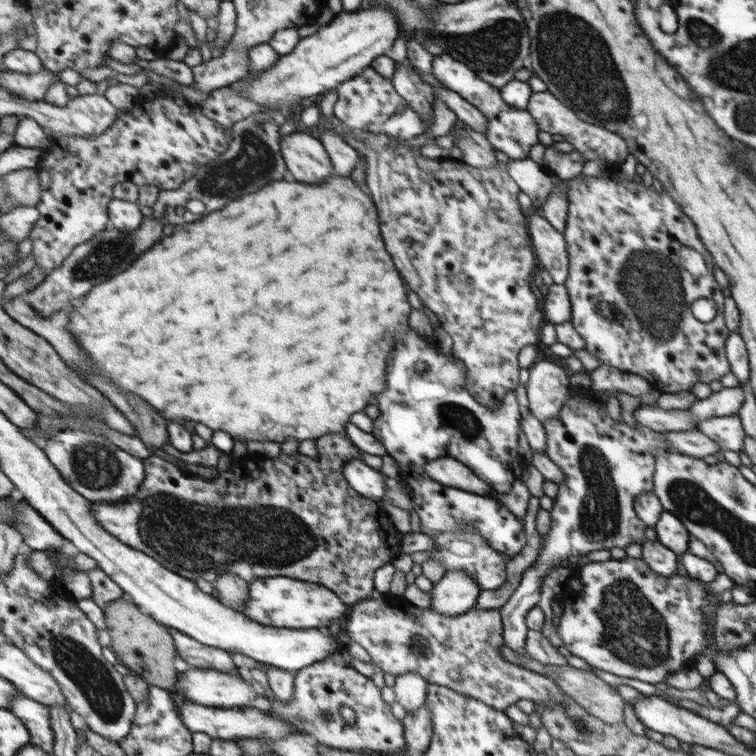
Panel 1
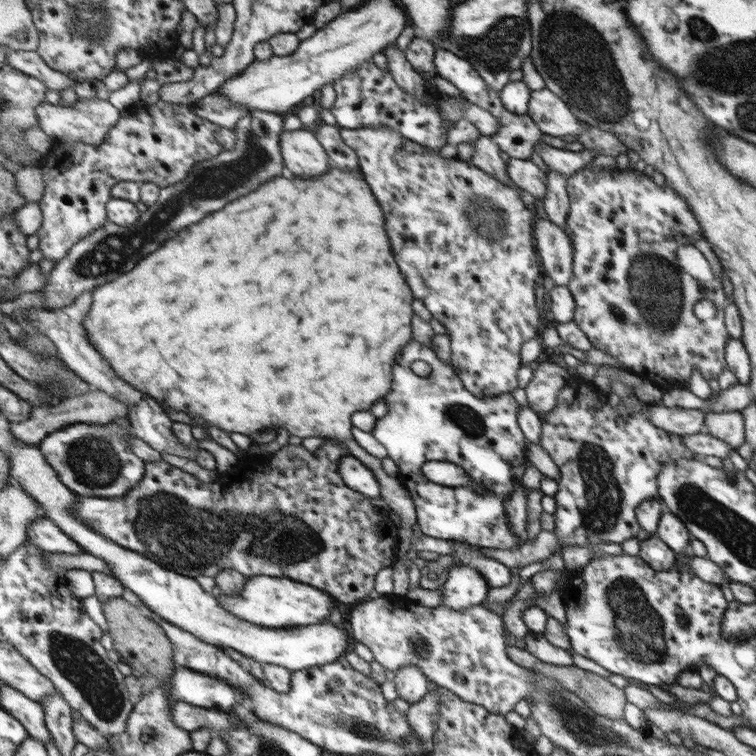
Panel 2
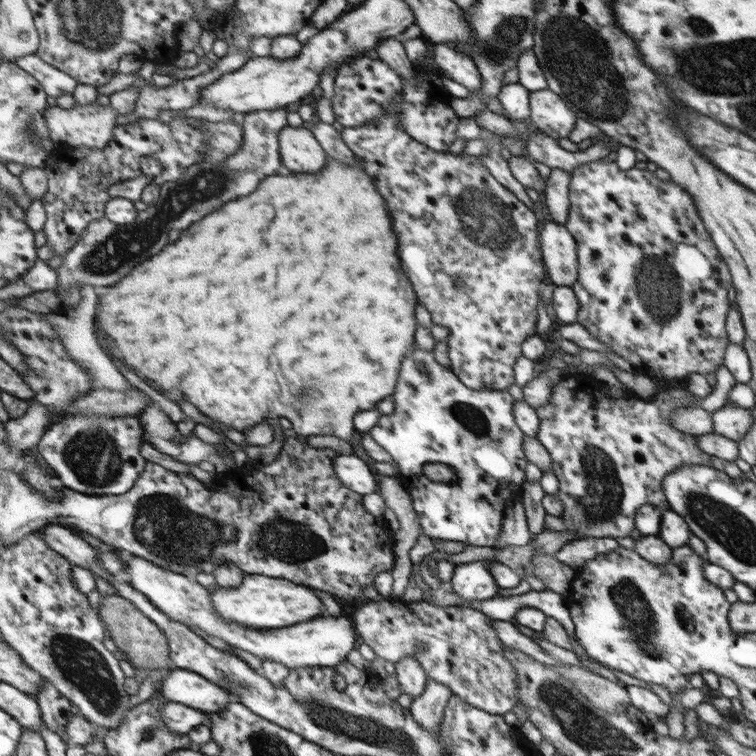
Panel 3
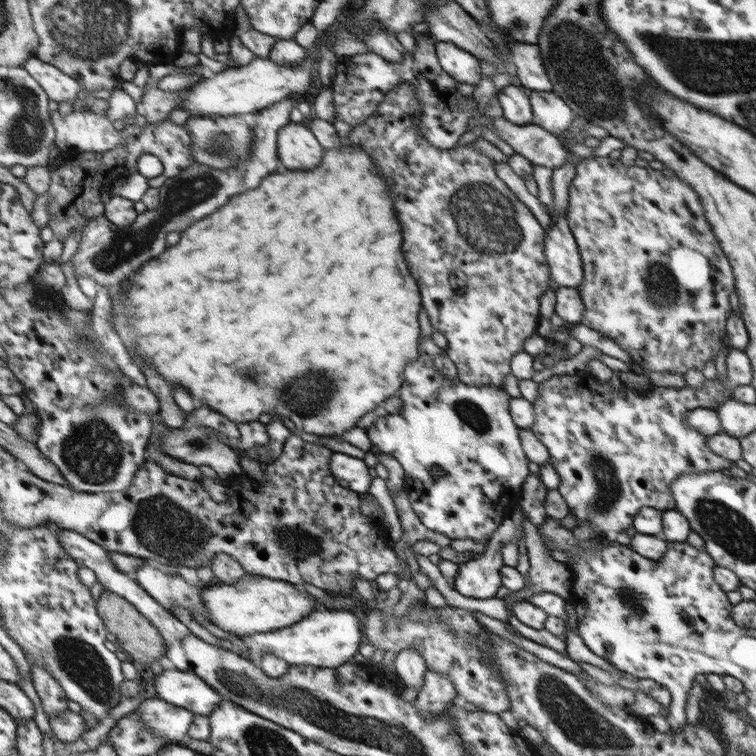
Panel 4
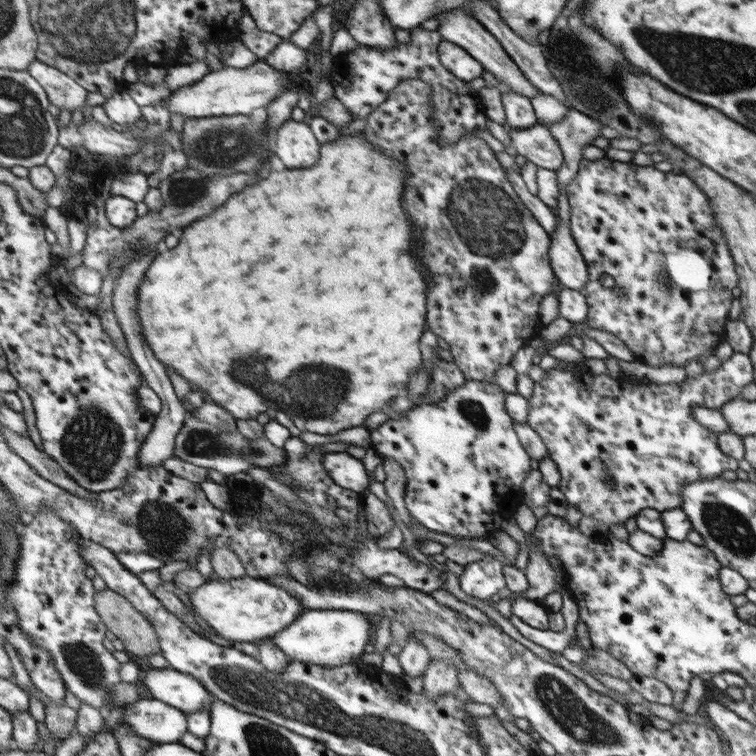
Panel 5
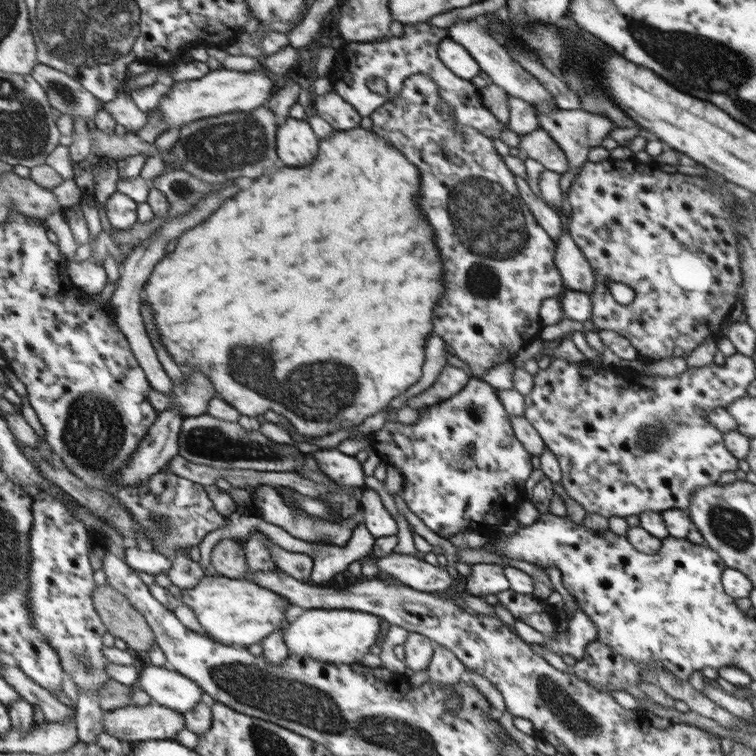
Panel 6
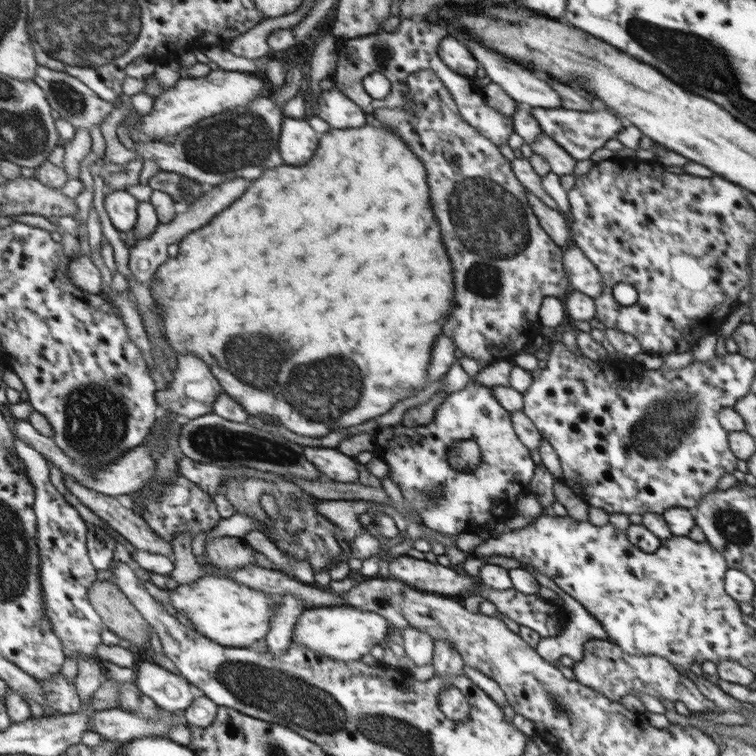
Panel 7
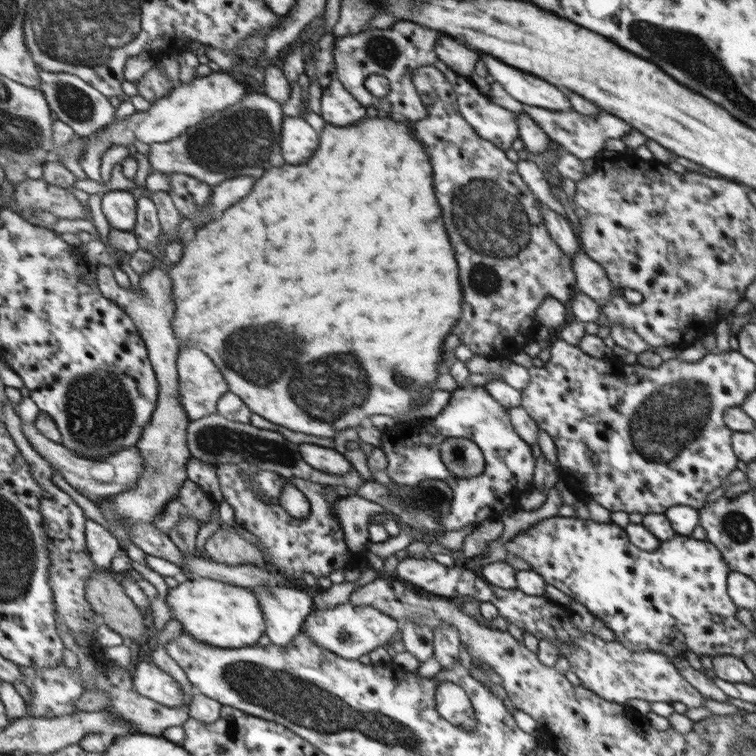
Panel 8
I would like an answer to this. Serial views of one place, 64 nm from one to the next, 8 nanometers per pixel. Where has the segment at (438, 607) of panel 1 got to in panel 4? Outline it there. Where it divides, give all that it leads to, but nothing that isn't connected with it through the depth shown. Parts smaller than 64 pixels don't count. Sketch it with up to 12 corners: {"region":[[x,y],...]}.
{"region":[[522,509],[505,519],[480,558],[458,565],[455,589],[480,600],[503,586],[502,545],[523,537]]}

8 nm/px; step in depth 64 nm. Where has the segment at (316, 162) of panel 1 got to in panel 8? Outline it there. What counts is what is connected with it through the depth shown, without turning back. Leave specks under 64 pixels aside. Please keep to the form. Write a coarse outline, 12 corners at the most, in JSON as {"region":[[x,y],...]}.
{"region":[[285,116],[280,146],[288,164],[318,148],[318,134],[302,116]]}

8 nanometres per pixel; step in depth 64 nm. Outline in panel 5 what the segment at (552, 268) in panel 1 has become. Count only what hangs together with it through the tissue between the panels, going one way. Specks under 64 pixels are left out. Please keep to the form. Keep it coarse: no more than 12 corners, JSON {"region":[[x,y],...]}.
{"region":[[559,188],[559,224],[550,260],[562,288],[583,291],[591,276],[572,235],[571,208]]}

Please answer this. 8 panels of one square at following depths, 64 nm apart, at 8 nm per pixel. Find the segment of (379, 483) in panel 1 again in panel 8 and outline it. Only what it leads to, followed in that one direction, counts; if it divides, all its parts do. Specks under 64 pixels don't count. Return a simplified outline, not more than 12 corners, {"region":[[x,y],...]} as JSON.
{"region":[[298,444],[302,459],[316,470],[344,476],[354,469],[336,449]]}

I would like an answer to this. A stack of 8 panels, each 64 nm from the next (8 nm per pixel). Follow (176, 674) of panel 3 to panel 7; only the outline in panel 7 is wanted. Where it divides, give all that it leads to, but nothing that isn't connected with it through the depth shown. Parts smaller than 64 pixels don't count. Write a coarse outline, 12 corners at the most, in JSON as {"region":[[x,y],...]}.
{"region":[[139,662],[141,692],[169,712],[201,695],[182,674]]}

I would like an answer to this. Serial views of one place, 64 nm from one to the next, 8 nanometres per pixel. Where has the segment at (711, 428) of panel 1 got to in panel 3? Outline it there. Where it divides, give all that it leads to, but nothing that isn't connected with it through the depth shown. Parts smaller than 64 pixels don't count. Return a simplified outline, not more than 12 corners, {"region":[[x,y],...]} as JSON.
{"region":[[728,403],[712,411],[712,433],[739,443],[751,409]]}

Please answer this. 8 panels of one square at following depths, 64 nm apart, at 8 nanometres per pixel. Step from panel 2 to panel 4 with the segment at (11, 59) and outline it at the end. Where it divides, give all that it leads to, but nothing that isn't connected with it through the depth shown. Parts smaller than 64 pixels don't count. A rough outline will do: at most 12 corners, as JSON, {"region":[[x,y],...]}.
{"region":[[40,57],[25,64],[58,103],[80,98],[83,85]]}

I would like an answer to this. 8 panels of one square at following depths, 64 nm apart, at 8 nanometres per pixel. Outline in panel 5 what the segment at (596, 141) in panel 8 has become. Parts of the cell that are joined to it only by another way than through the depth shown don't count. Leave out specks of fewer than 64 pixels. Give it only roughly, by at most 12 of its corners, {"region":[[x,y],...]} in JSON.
{"region":[[572,108],[546,126],[563,151],[559,188],[577,175],[599,120]]}

